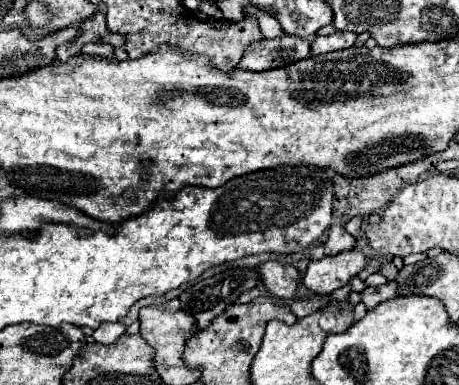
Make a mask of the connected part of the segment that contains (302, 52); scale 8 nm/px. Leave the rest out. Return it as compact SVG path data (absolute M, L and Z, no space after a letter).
M280 36L270 40L264 38L246 48L236 68L250 72L264 72L264 70L290 66L308 56L310 56L310 40L306 38L298 36Z

